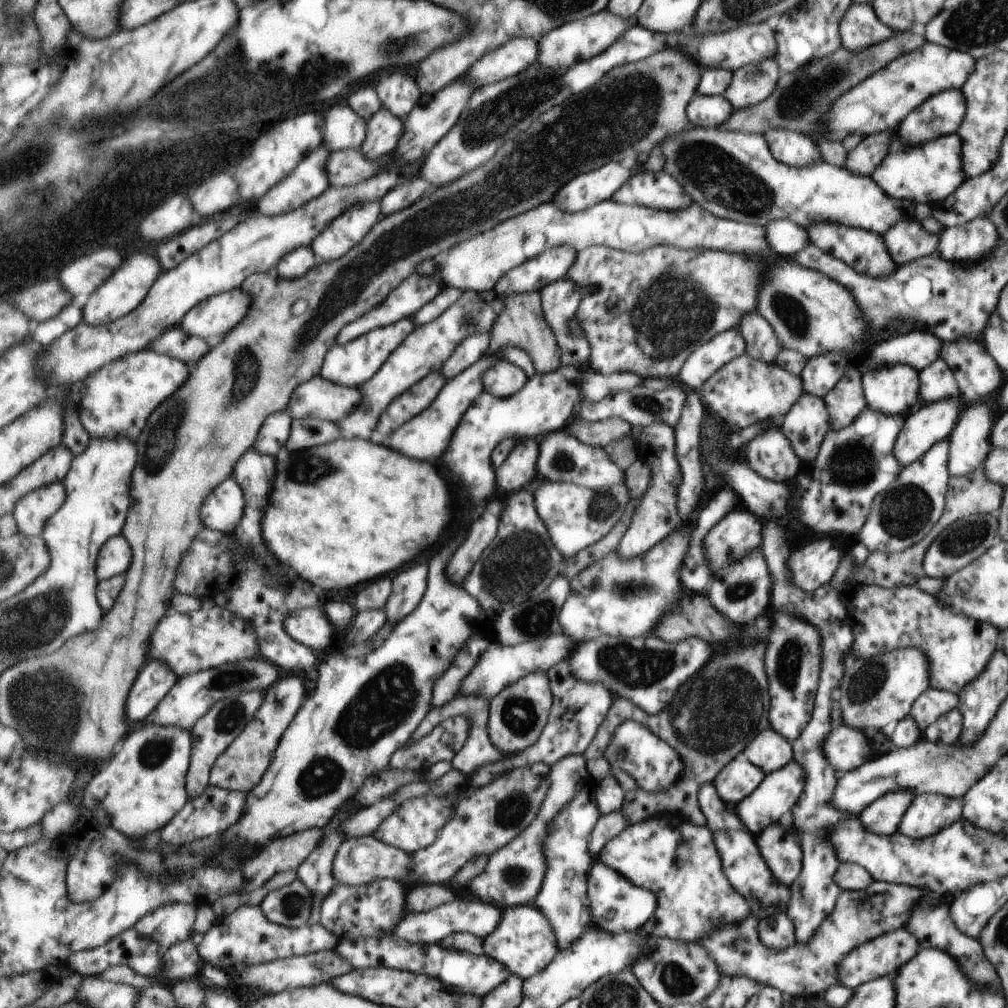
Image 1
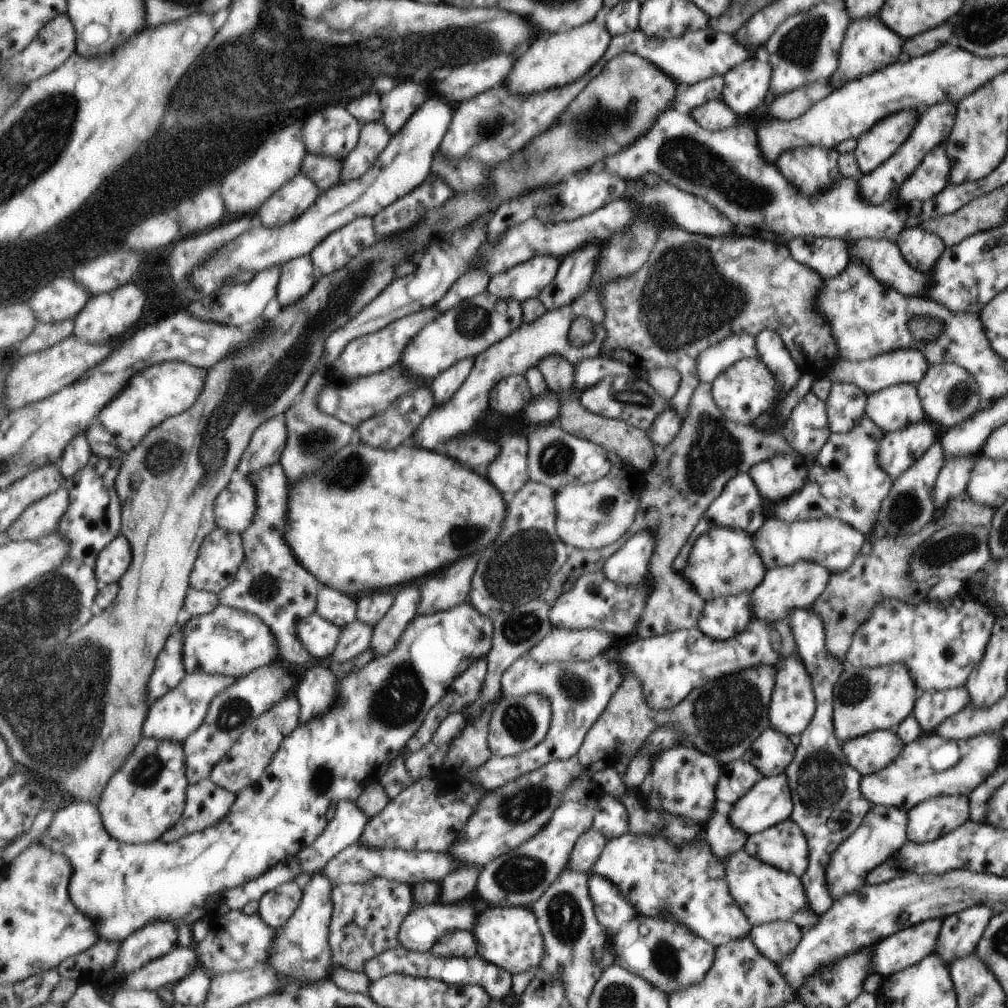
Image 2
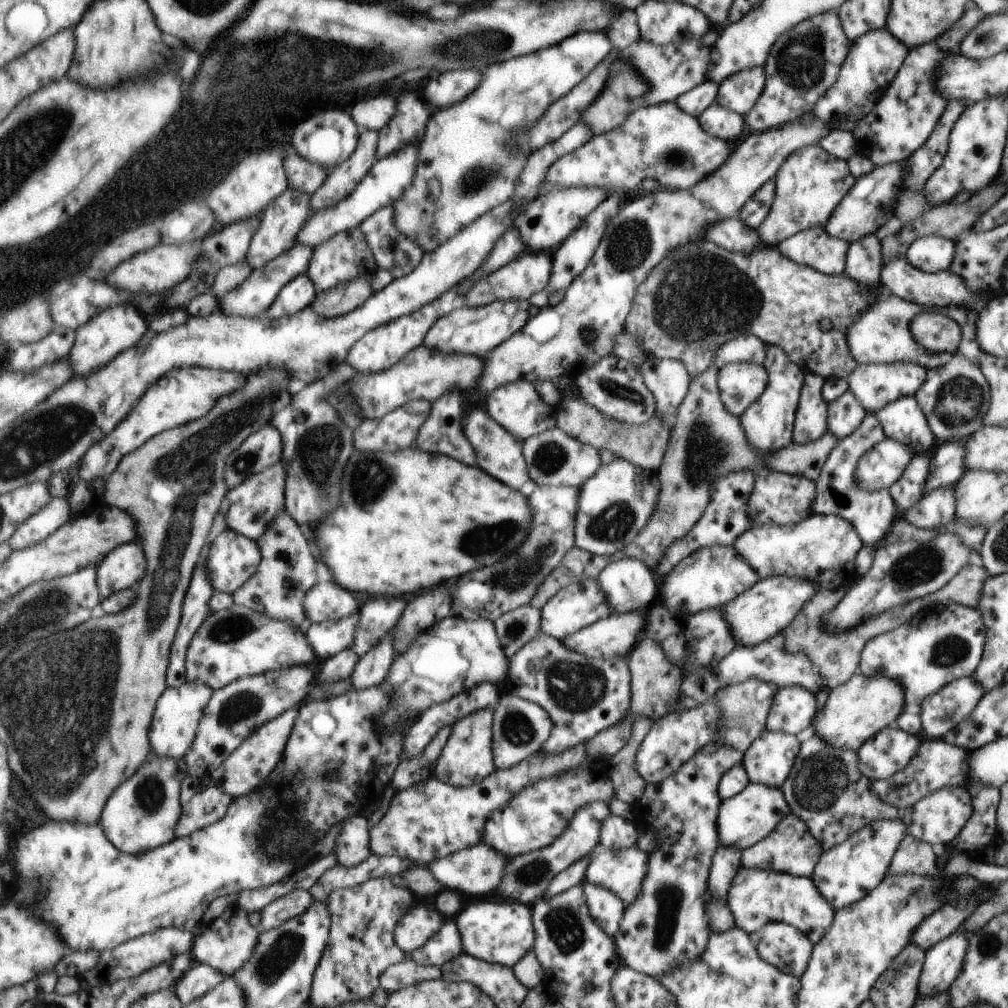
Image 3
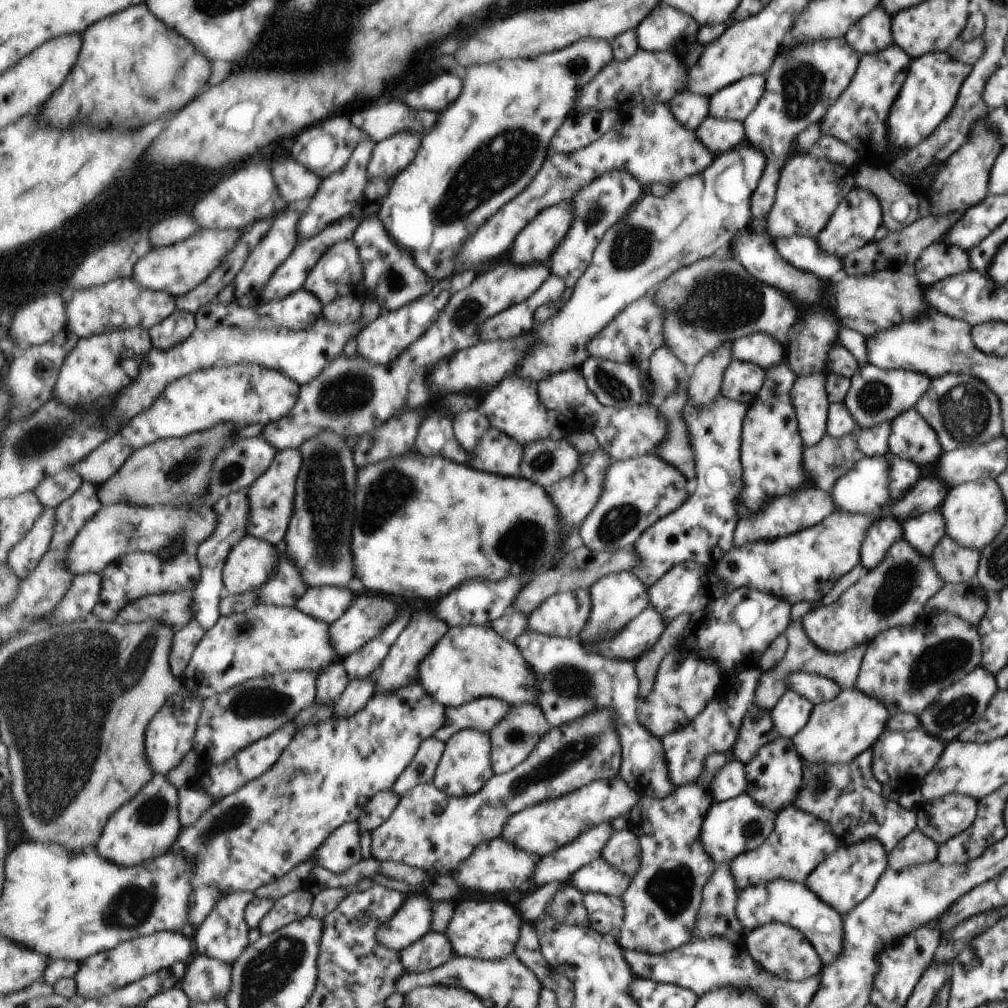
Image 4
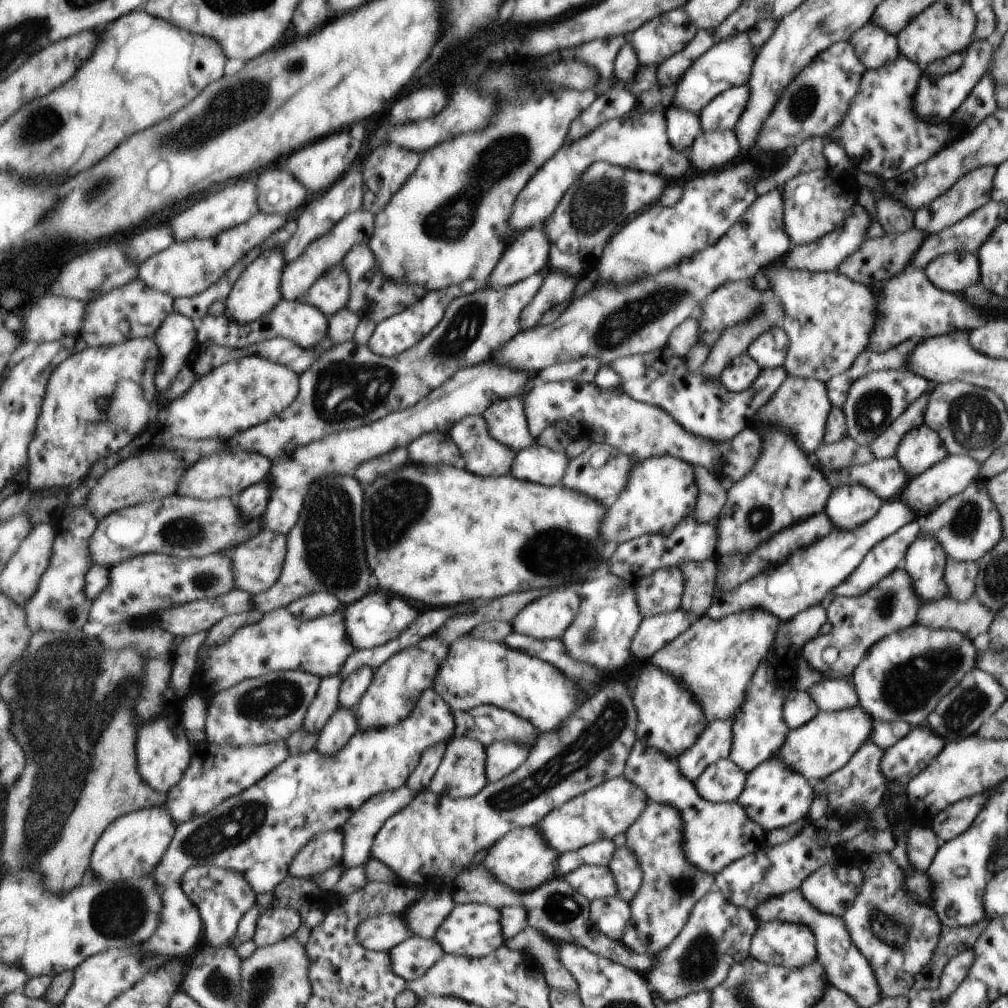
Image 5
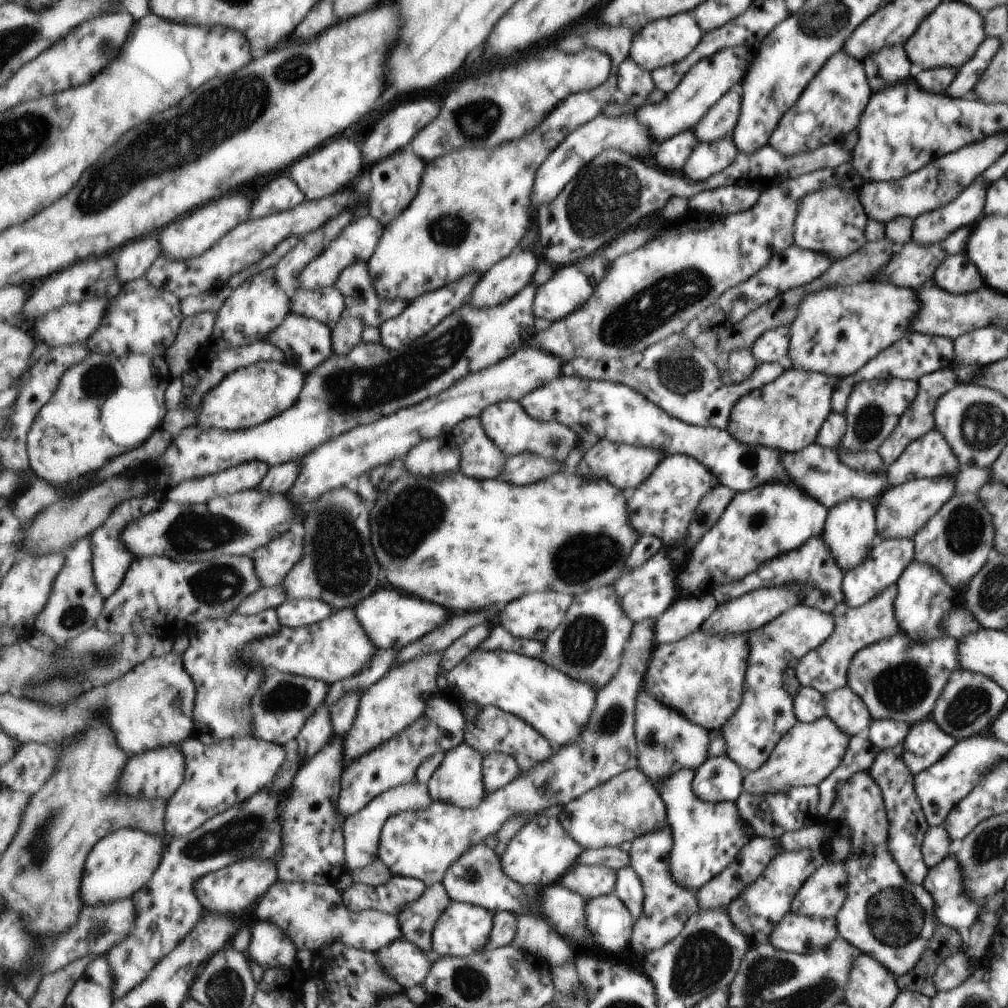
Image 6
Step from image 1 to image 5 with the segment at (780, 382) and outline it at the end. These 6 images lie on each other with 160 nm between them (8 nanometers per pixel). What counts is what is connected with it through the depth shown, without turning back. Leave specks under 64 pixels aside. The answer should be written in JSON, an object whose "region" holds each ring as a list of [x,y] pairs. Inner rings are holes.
{"region":[[[745,352],[720,372],[719,381],[731,392],[741,392],[752,386],[761,371],[760,365]]]}

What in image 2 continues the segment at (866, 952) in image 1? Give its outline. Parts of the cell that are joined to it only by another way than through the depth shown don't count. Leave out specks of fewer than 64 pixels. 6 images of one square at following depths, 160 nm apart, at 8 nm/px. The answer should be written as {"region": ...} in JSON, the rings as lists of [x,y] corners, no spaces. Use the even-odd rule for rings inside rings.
{"region":[[[933,918],[901,929],[885,940],[880,939],[879,944],[873,946],[872,950],[874,974],[877,973],[885,979],[929,955],[942,922],[939,918]]]}

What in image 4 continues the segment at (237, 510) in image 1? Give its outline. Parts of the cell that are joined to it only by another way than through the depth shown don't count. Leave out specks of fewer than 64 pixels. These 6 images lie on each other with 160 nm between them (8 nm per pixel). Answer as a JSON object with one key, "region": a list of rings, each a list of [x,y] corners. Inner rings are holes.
{"region":[[[300,448],[283,449],[277,452],[269,470],[256,480],[249,489],[251,512],[248,534],[282,546],[296,510],[296,486],[304,456]]]}

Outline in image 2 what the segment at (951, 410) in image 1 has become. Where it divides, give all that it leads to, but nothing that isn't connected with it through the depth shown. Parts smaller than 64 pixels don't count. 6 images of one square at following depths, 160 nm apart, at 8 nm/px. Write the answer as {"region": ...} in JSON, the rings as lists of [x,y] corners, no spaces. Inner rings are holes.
{"region":[[[925,421],[910,424],[885,436],[885,444],[881,444],[881,464],[885,464],[885,472],[891,480],[894,481],[911,467],[932,446],[933,440],[935,432]]]}

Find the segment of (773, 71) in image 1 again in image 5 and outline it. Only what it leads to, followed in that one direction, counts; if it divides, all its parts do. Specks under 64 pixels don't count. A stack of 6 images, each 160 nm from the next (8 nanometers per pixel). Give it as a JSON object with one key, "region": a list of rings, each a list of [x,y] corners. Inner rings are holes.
{"region":[[[747,85],[720,92],[699,112],[701,131],[733,130],[748,104],[749,96],[751,92]]]}

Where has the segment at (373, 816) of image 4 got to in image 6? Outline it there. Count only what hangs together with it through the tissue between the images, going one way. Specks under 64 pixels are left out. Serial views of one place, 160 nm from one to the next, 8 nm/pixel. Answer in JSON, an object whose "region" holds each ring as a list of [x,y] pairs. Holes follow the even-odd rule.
{"region":[[[415,782],[393,787],[372,800],[363,811],[346,818],[344,824],[344,835],[346,838],[346,861],[349,871],[359,867],[367,867],[377,862],[377,855],[380,850],[380,838],[384,830],[385,823],[393,815],[401,811],[427,810],[434,800],[432,799],[428,785]]]}

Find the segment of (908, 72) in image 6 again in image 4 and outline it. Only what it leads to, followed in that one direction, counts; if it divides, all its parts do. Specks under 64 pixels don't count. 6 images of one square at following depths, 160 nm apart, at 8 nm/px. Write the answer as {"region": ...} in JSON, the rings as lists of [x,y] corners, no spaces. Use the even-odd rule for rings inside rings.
{"region":[[[878,4],[852,24],[843,37],[859,55],[872,55],[893,44],[891,17]]]}

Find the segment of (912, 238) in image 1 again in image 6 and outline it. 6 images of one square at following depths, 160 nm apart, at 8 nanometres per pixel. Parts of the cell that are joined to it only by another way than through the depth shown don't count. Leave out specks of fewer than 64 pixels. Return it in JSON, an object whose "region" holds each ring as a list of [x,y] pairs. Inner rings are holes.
{"region":[[[964,254],[943,259],[932,276],[933,284],[953,295],[966,295],[983,286],[983,278]]]}

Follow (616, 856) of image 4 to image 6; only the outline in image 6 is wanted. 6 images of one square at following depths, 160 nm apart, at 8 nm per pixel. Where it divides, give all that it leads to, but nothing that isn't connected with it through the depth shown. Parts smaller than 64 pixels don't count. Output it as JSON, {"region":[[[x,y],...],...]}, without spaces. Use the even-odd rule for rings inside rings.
{"region":[[[623,867],[617,871],[616,888],[612,893],[620,897],[627,906],[634,923],[640,917],[642,911],[643,893],[640,878],[631,867]]]}

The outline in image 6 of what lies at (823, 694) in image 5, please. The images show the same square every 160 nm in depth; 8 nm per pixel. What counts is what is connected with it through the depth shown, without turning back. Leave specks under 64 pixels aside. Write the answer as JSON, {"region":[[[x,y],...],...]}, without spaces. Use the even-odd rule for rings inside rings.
{"region":[[[849,687],[838,688],[822,696],[824,714],[850,737],[870,725],[871,718],[865,703]]]}

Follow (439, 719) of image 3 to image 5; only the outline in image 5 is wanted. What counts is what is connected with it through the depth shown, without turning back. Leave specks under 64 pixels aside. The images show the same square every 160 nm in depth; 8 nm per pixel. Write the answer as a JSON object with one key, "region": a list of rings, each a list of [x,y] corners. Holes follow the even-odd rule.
{"region":[[[481,705],[470,711],[456,711],[455,715],[455,738],[473,738],[487,749],[499,741],[514,741],[533,749],[541,733],[532,722],[495,705]]]}

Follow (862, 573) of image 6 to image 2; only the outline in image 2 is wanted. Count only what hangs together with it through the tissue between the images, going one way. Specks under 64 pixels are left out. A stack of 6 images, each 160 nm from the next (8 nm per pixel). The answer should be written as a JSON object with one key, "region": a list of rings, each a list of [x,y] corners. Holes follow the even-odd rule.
{"region":[[[863,416],[846,433],[829,435],[827,442],[816,453],[816,462],[805,467],[805,484],[789,496],[789,500],[775,504],[771,516],[785,522],[829,517],[841,520],[860,533],[867,534],[873,530],[880,504],[887,498],[893,481],[877,462],[877,445],[883,434],[879,426]]]}

